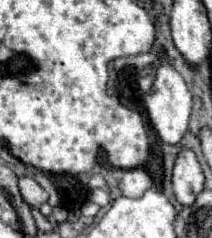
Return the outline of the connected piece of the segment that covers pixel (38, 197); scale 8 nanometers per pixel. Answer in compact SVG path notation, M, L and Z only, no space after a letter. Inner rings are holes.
M23 177L23 179L19 181L19 187L21 187L21 191L23 191L25 201L27 201L31 207L39 207L41 203L45 203L45 201L49 199L49 195L47 195L39 185L35 185L29 177Z

